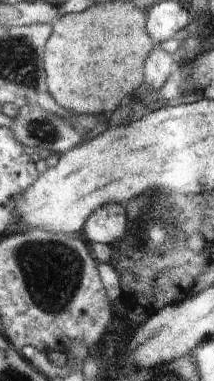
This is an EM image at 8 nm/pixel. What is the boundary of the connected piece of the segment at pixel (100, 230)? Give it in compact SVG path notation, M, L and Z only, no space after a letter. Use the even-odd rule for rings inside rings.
M106 204L86 219L83 231L91 243L110 244L126 235L127 214L124 205Z

